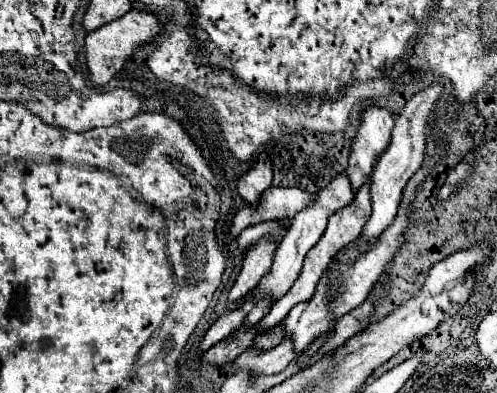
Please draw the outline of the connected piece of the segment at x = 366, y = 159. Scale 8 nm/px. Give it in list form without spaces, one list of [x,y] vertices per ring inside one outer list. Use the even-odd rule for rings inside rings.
[[[368,107],[364,111],[348,159],[348,179],[354,191],[358,191],[368,181],[376,159],[388,149],[392,129],[394,117],[386,109]]]

